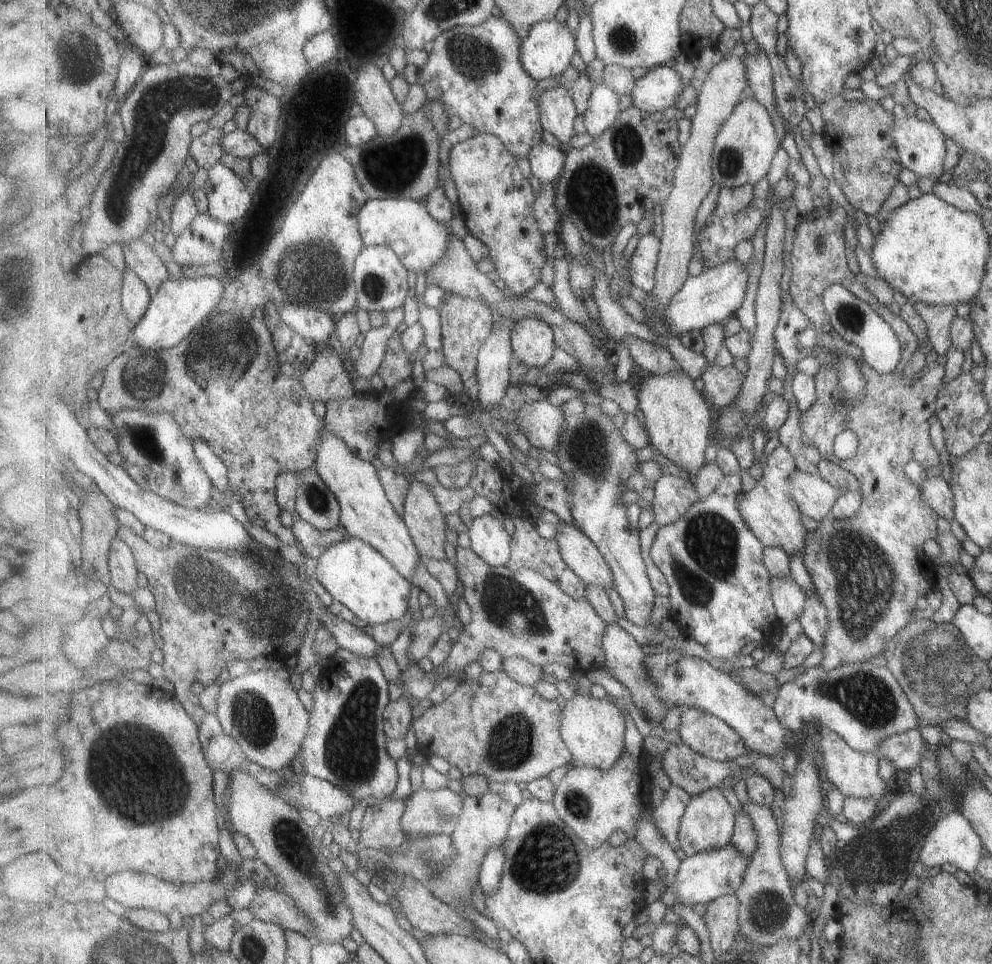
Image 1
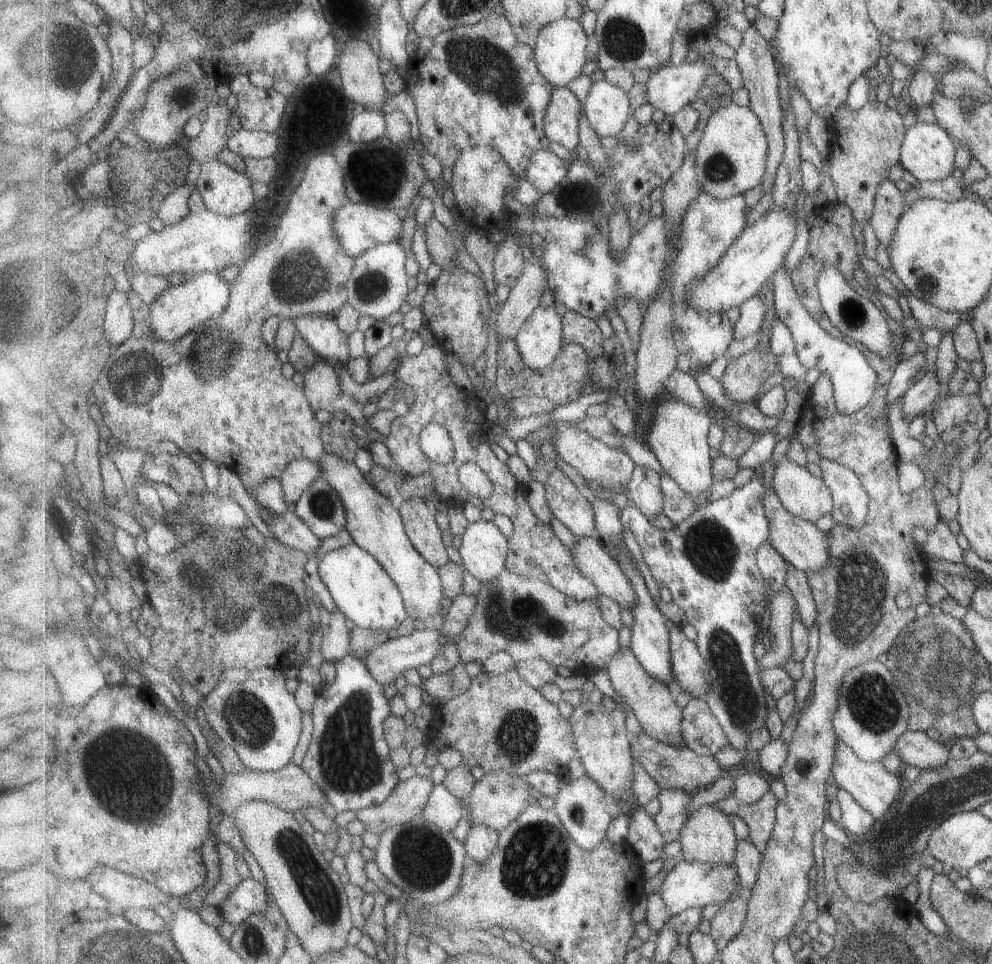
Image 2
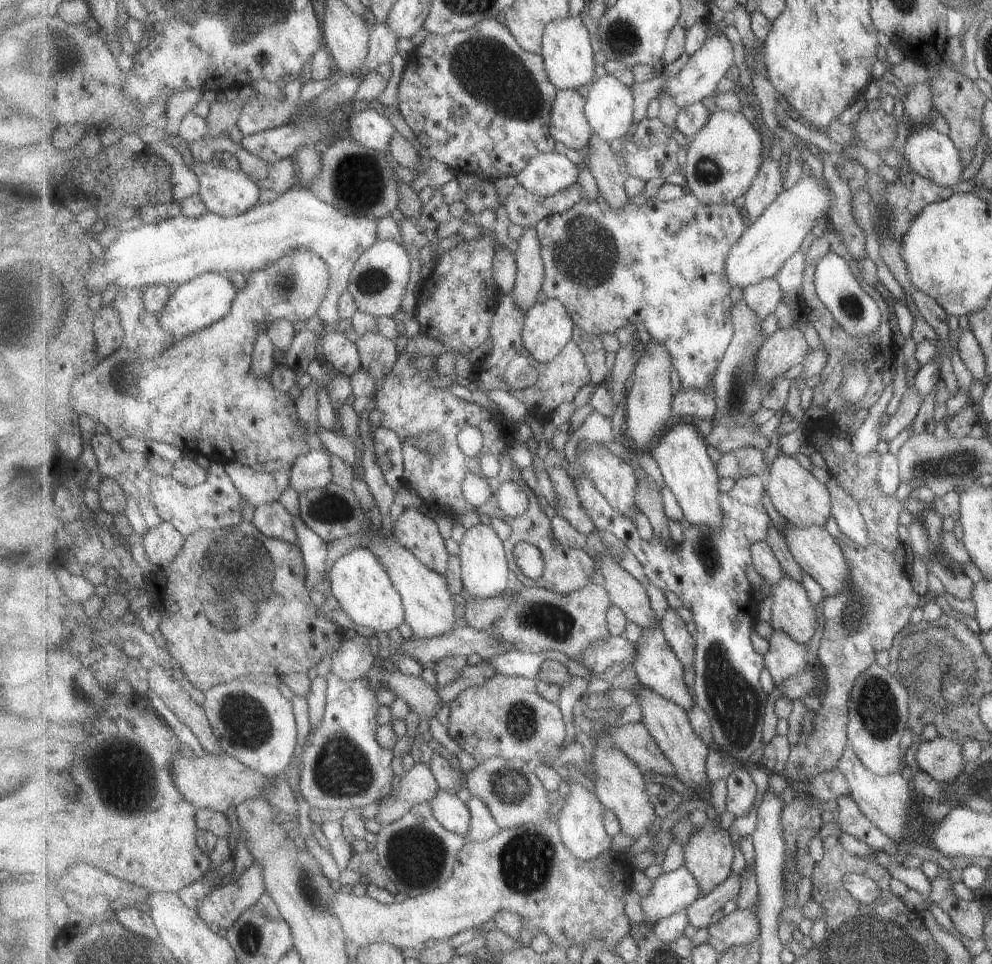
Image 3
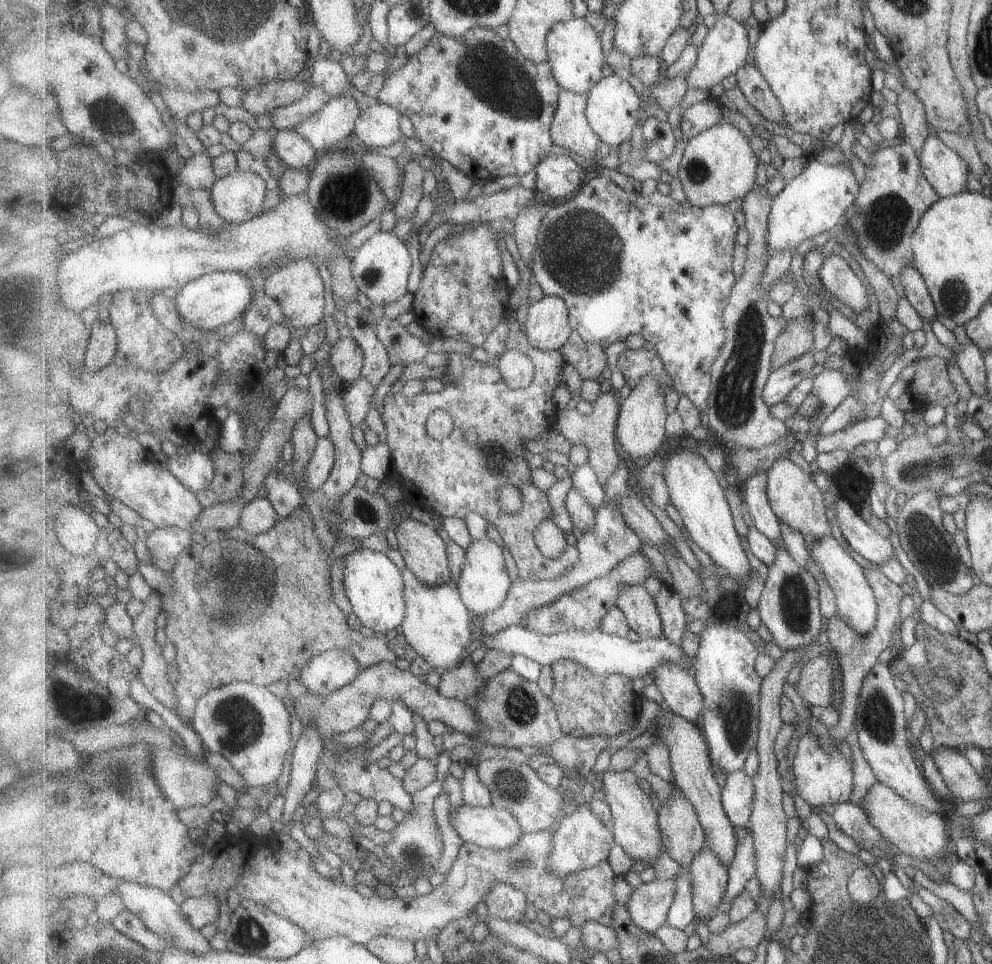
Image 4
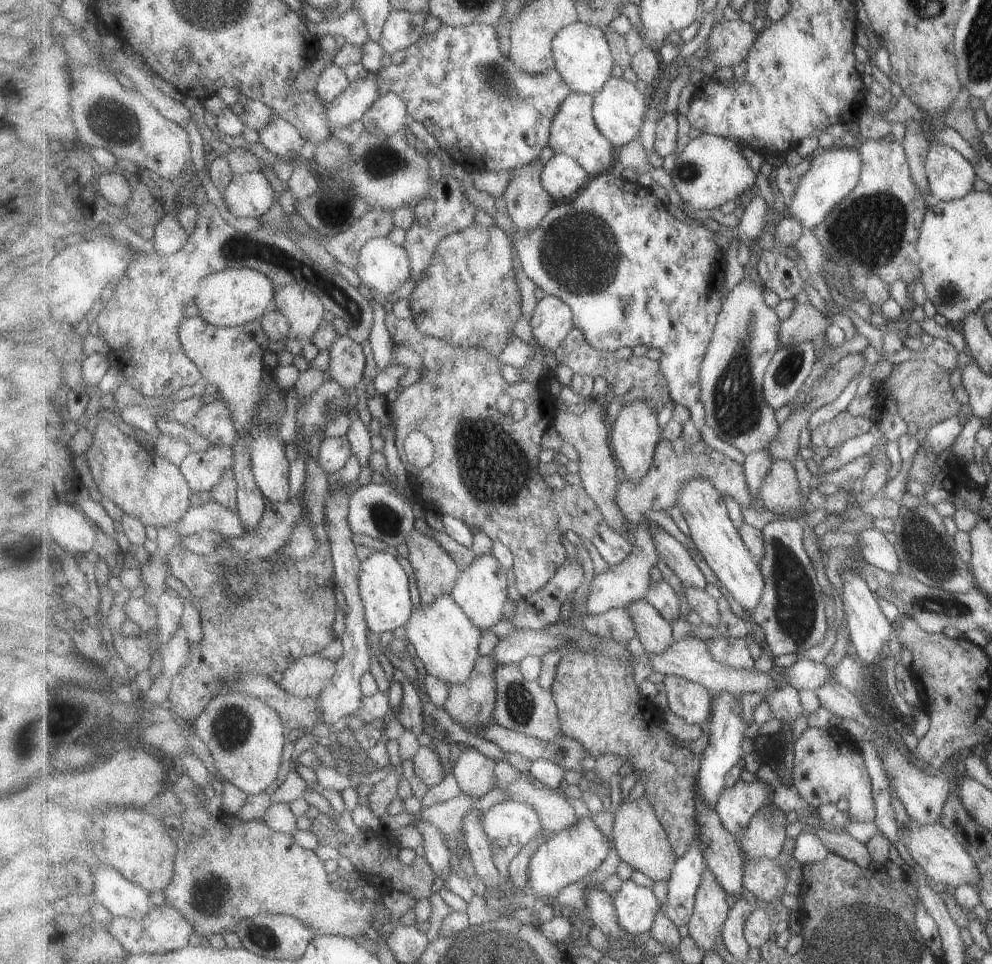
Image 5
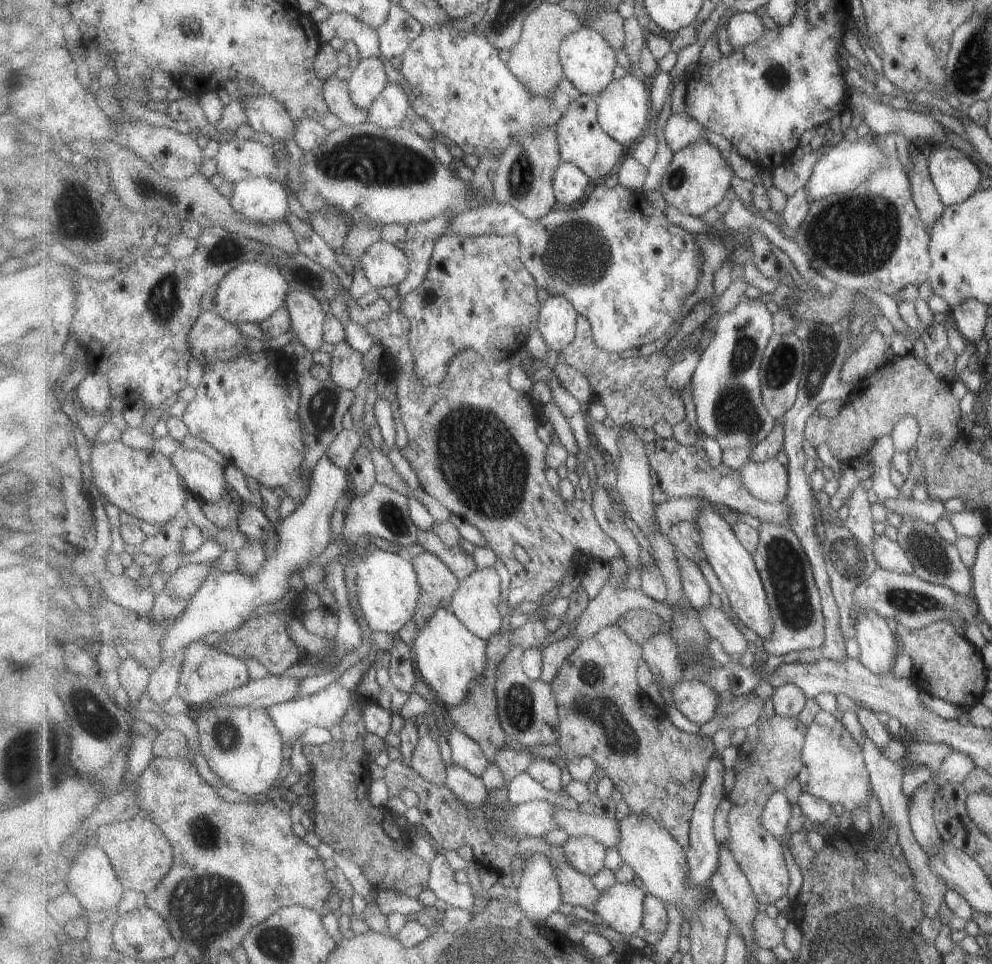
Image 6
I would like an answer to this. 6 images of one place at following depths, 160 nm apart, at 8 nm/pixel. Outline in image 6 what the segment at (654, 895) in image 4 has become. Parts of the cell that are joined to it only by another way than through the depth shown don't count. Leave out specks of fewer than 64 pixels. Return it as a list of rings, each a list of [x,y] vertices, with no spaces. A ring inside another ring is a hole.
[[[618,883],[601,891],[591,912],[623,935],[640,935],[644,927],[644,905],[648,892],[635,884]]]

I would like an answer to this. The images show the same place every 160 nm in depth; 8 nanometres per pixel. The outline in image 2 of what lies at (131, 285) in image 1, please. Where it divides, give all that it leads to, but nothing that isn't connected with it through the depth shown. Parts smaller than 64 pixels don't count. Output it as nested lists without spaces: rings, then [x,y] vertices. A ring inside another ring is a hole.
[[[113,290],[107,306],[107,322],[105,322],[105,336],[116,348],[130,340],[136,325],[133,307],[129,302],[129,292]]]

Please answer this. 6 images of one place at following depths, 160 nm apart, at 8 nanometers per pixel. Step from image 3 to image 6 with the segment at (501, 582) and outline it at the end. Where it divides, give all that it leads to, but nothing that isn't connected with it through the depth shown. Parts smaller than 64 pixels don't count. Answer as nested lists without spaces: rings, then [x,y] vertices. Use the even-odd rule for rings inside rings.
[[[494,567],[485,570],[476,569],[474,574],[460,582],[460,588],[453,596],[450,610],[463,622],[469,632],[477,637],[488,640],[503,626],[503,616],[499,612],[501,603],[501,578]]]

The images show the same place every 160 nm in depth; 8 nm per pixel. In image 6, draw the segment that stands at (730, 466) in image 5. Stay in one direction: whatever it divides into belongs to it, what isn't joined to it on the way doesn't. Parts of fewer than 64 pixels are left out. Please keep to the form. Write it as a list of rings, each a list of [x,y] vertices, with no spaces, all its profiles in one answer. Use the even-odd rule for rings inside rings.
[[[656,438],[646,446],[649,466],[651,466],[651,484],[654,487],[652,496],[656,506],[671,501],[675,497],[698,497],[721,504],[738,511],[756,517],[760,522],[779,524],[779,526],[791,526],[791,510],[785,502],[773,502],[758,500],[746,490],[741,482],[741,474],[738,470],[731,470],[729,466],[722,464],[713,468],[709,464],[707,452],[698,445],[683,445],[675,438]]]

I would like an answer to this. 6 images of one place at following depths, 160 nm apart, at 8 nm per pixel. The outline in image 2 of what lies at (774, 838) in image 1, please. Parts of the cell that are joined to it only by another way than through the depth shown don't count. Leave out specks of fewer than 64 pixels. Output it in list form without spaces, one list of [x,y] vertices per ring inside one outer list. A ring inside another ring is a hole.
[[[769,791],[761,800],[750,805],[740,803],[733,795],[714,805],[730,816],[738,815],[742,818],[748,826],[748,838],[764,853],[776,825],[779,801]]]

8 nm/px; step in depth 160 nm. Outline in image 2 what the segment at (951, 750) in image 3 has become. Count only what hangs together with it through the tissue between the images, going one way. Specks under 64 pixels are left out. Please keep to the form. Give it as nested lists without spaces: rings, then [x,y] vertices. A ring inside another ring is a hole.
[[[923,730],[905,732],[894,751],[906,765],[917,766],[921,772],[941,768],[949,758],[947,744],[931,740]]]

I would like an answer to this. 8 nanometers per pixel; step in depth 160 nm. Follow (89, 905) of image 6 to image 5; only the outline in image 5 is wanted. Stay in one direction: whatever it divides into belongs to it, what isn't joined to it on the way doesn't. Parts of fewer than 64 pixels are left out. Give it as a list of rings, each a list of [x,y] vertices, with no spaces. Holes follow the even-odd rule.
[[[101,866],[99,872],[95,872],[95,898],[111,910],[113,917],[136,919],[146,917],[155,908],[152,894],[153,892],[143,890],[141,886],[135,886],[133,882],[125,880],[117,870],[113,870],[109,866]]]

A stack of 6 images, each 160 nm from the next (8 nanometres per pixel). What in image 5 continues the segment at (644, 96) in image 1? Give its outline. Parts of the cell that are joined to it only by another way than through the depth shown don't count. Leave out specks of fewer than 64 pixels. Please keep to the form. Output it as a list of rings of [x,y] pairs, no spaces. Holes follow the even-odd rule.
[[[737,20],[719,21],[708,37],[709,46],[706,55],[716,68],[734,70],[745,65],[751,48],[755,45],[759,33],[753,30],[751,22]]]

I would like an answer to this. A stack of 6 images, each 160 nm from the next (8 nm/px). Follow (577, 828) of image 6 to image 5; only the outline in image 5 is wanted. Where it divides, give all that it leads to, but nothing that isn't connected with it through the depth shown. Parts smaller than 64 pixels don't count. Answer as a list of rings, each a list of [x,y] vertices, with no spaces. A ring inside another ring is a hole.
[[[528,774],[521,775],[505,790],[507,799],[531,804],[539,812],[543,829],[552,834],[565,830],[581,820],[575,814],[572,800],[545,787]]]

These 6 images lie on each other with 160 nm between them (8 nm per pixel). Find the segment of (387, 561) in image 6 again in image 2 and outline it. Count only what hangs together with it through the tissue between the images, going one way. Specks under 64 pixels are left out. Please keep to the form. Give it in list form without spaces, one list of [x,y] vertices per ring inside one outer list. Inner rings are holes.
[[[353,542],[329,551],[320,560],[318,569],[338,610],[352,620],[355,626],[393,630],[399,628],[407,618],[408,610],[397,583],[384,566],[381,566],[369,551],[361,548],[357,543]]]

